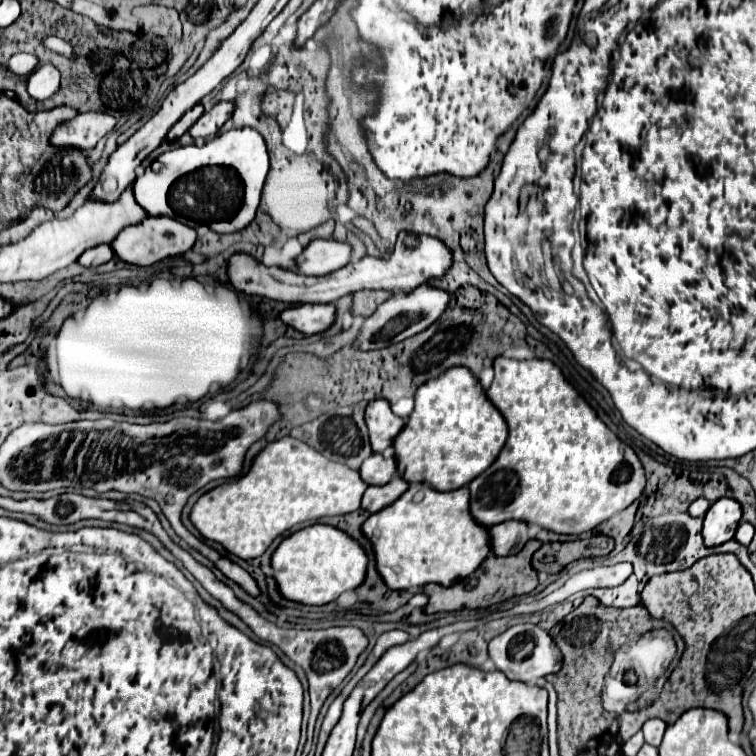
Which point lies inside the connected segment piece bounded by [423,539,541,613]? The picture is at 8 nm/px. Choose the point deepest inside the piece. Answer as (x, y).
(499, 578)

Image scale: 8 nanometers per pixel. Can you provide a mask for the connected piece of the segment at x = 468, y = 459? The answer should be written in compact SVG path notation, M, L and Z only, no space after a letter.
M453 367L445 375L423 383L415 391L415 407L409 415L403 431L393 441L397 471L407 483L427 483L435 491L453 491L467 485L479 473L483 473L499 455L507 439L507 423L503 415L485 397L483 387L465 367Z

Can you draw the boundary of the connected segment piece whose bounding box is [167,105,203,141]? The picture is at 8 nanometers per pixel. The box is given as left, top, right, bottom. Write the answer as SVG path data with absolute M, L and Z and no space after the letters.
M195 105L193 109L189 109L189 111L169 129L167 141L177 141L185 131L189 131L189 127L201 117L201 113L203 113L203 107L201 107L201 105Z

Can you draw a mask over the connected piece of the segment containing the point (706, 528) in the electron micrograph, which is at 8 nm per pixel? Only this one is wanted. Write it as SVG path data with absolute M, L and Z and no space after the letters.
M723 497L715 501L705 515L703 525L705 547L717 547L733 539L739 521L741 521L741 505L735 499Z

